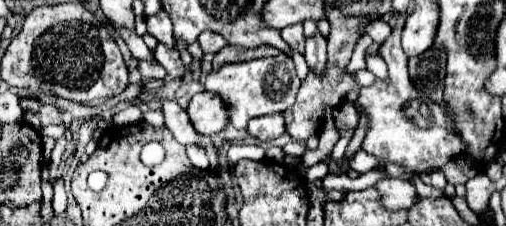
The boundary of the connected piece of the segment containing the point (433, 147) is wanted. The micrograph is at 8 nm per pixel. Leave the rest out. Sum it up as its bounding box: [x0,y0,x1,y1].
[357,19,465,173]

